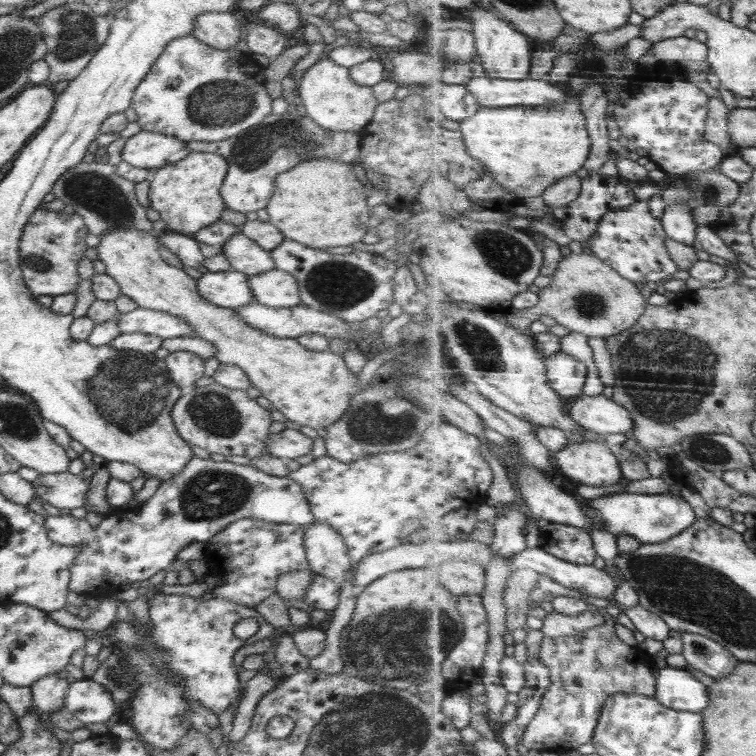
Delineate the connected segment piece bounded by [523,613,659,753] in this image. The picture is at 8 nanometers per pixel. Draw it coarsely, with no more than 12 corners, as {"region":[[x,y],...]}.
{"region":[[617,620],[544,638],[552,685],[528,749],[595,739],[612,695],[657,694],[658,661]]}

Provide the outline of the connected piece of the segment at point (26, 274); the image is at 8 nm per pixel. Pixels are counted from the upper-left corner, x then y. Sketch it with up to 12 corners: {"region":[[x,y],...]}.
{"region":[[32,212],[18,248],[36,296],[76,293],[82,216]]}

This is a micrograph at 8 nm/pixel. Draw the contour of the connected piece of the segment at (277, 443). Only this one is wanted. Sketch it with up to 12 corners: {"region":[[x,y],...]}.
{"region":[[292,428],[272,433],[268,454],[295,459],[311,454],[312,438]]}

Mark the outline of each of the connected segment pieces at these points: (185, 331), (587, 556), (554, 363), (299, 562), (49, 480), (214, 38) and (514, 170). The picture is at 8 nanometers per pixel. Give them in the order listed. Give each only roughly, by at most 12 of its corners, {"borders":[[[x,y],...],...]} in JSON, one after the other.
{"borders":[[[136,308],[117,317],[119,334],[194,336],[167,312]],[[550,522],[540,546],[558,558],[592,565],[598,552],[588,529]],[[566,352],[547,358],[552,387],[563,397],[584,396],[584,361]],[[228,524],[206,543],[215,598],[256,609],[310,565],[299,524]],[[68,472],[40,474],[31,482],[44,502],[82,508],[89,482]],[[235,13],[196,16],[191,34],[208,46],[238,46]],[[579,97],[482,108],[457,128],[520,199],[576,175],[593,143]]]}

